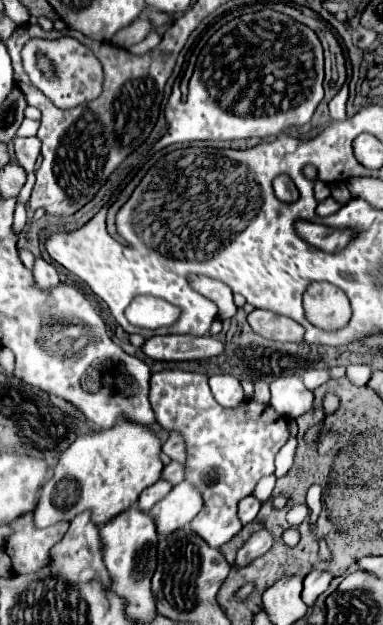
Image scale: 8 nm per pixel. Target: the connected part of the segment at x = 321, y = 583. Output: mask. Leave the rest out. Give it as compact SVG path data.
M312 570L306 578L304 578L304 590L302 590L302 600L310 606L314 604L314 600L328 588L328 584L332 582L332 572L328 570Z

